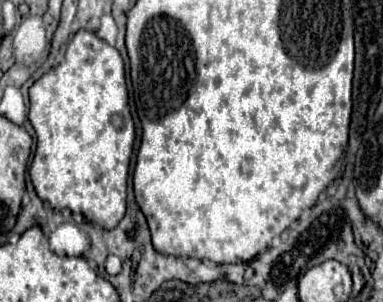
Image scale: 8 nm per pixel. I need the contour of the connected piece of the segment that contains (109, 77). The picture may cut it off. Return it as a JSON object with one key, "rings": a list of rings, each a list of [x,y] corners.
{"rings":[[[77,31],[73,41],[67,45],[65,51],[65,59],[59,63],[59,73],[55,71],[47,71],[39,81],[35,81],[35,85],[29,89],[29,99],[31,99],[31,111],[29,111],[29,121],[37,133],[37,149],[33,155],[33,163],[29,167],[31,173],[31,181],[33,187],[37,191],[37,195],[43,201],[49,201],[53,205],[53,209],[63,211],[69,209],[73,213],[81,213],[85,215],[87,221],[101,225],[105,229],[113,229],[121,217],[125,215],[127,209],[127,173],[129,173],[129,161],[131,161],[131,153],[133,153],[133,143],[135,143],[135,123],[129,111],[129,93],[127,93],[127,83],[125,83],[125,67],[123,67],[123,59],[119,55],[119,51],[115,47],[111,47],[109,43],[105,43],[103,39],[99,39],[93,31]]]}

